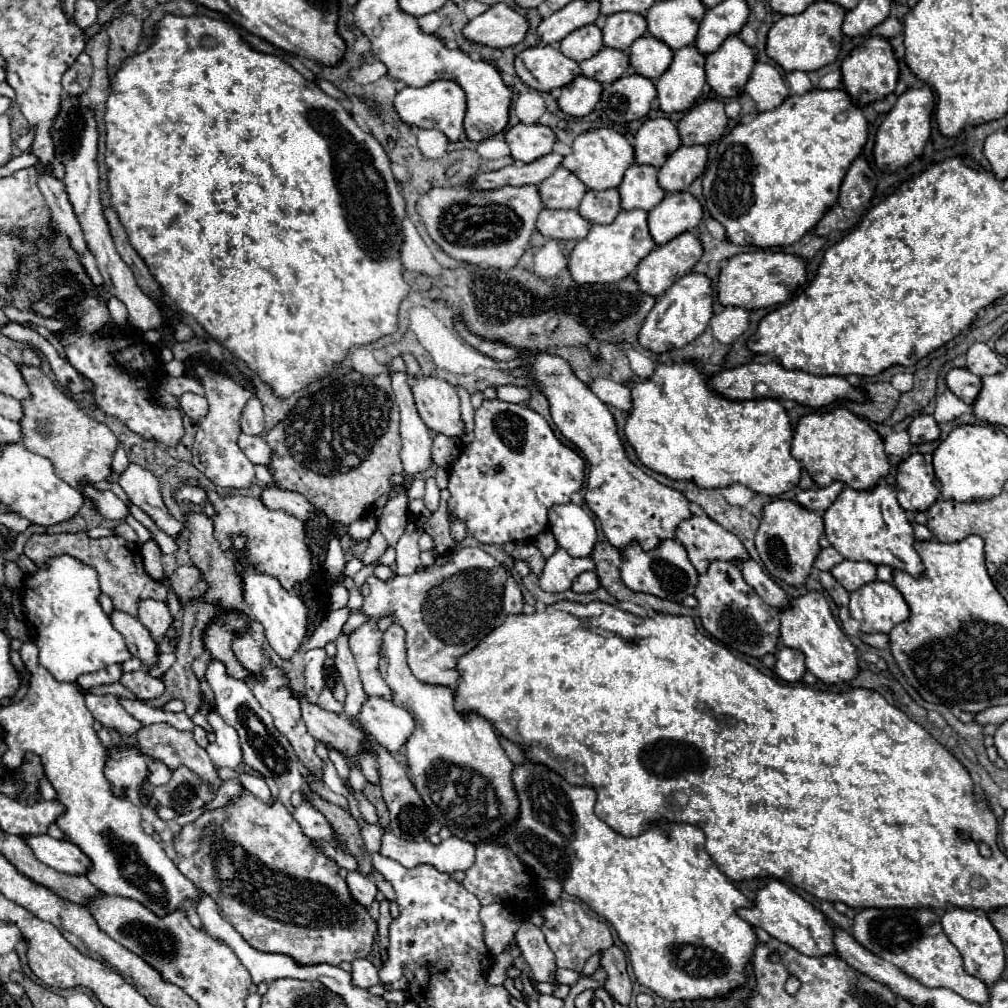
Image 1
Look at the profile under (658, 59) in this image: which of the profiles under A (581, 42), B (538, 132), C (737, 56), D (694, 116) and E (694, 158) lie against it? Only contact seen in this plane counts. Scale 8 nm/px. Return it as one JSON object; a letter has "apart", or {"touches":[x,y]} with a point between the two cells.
{"A":"apart","B":"apart","C":"apart","D":"apart","E":"apart"}

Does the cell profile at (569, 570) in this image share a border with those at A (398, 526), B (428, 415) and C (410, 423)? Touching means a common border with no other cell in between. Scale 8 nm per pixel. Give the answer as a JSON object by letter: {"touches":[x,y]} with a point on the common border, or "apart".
{"A":"apart","B":"apart","C":"apart"}

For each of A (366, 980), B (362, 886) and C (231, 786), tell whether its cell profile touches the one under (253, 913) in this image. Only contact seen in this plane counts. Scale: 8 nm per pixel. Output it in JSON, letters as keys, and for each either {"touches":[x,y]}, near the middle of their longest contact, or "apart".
{"A":{"touches":[358,958]},"B":{"touches":[352,895]},"C":{"touches":[221,806]}}

